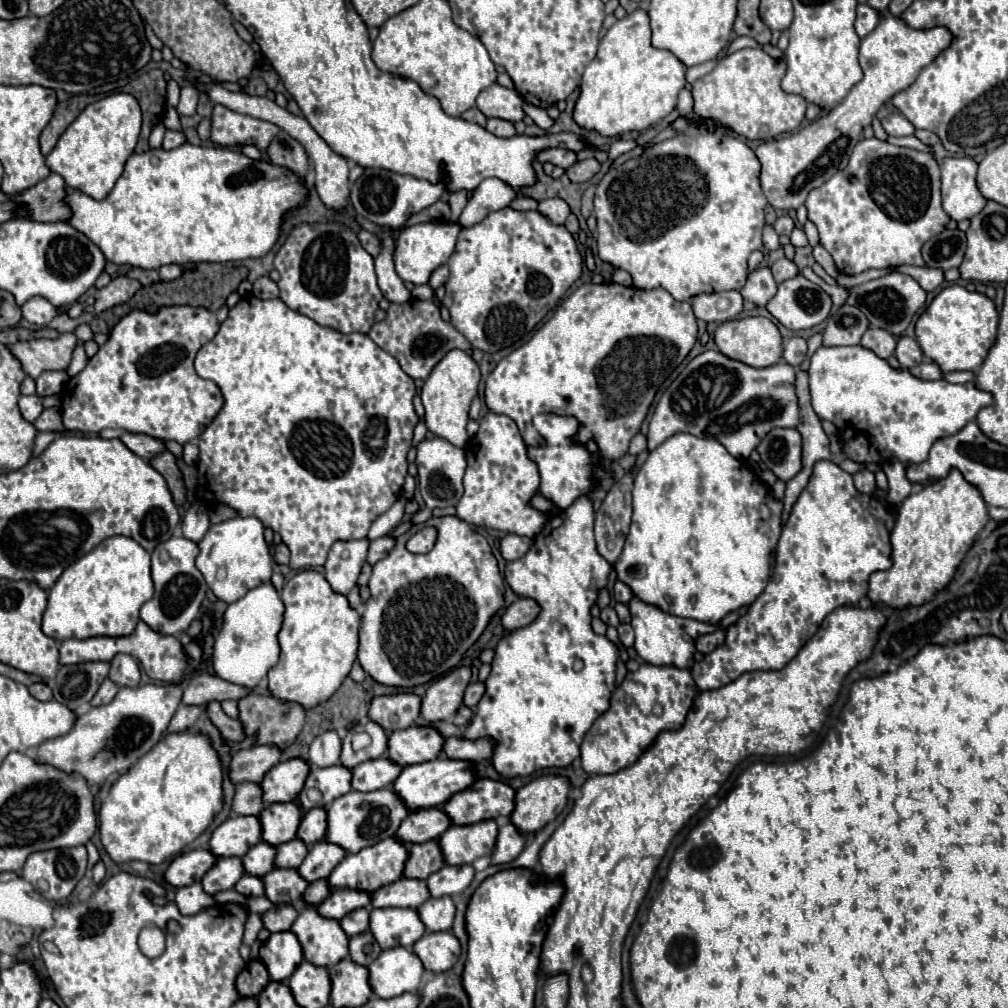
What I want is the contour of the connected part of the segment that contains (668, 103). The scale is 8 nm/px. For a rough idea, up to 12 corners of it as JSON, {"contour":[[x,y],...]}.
{"contour":[[617,20],[583,72],[573,118],[607,138],[675,110],[685,64]]}

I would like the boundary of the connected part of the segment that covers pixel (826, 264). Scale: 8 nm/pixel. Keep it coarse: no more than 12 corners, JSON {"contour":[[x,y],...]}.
{"contour":[[817,244],[813,258],[825,268],[829,276],[837,276],[831,254]]}

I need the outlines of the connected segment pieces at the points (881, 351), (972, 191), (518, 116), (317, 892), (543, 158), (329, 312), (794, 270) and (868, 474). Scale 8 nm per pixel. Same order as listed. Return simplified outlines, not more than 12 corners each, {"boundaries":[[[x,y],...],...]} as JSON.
{"boundaries":[[[869,328],[861,346],[889,358],[897,338],[883,328]],[[973,158],[941,164],[943,210],[957,222],[987,204]],[[497,82],[477,96],[487,118],[523,120],[525,100]],[[327,878],[315,880],[305,890],[307,904],[317,906],[329,894]],[[545,148],[535,156],[561,168],[575,164],[575,152]],[[337,222],[301,224],[275,256],[279,298],[367,334],[373,258]],[[787,258],[775,260],[773,276],[777,282],[795,278],[799,268]],[[871,470],[853,476],[855,488],[863,494],[875,492],[875,476]]]}

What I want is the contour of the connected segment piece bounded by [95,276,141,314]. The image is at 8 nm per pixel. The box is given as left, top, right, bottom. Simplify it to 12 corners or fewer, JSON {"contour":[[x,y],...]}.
{"contour":[[127,276],[113,278],[95,292],[99,314],[127,302],[141,284]]}

